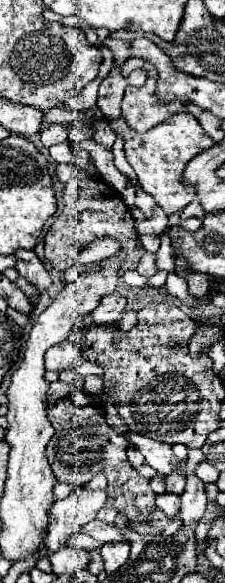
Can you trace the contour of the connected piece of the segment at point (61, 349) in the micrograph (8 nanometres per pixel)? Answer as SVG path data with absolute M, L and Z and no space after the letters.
M62 341L46 351L46 369L48 371L64 371L70 369L80 359L80 347L76 343Z

